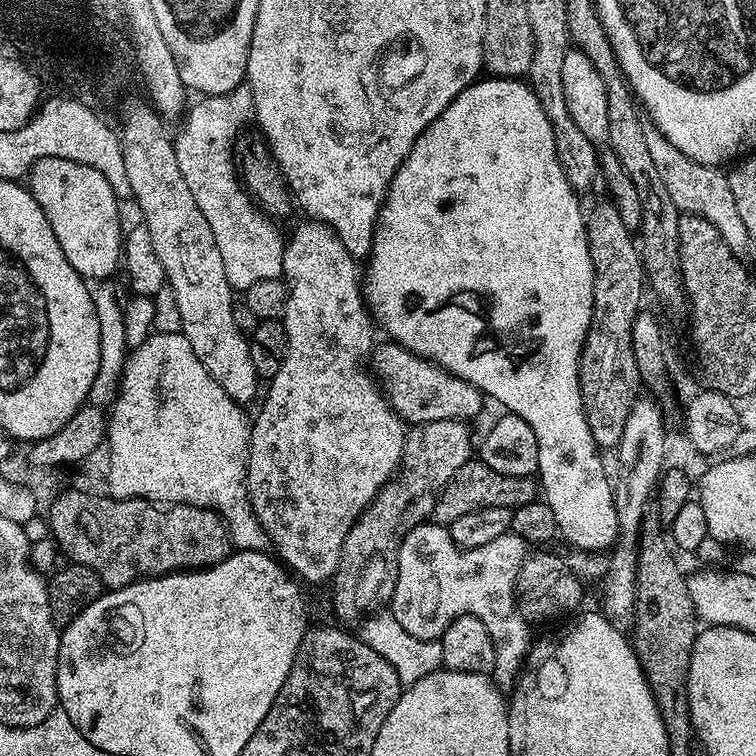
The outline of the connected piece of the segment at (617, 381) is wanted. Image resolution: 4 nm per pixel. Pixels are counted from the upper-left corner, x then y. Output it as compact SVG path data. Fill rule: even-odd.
M604 198L601 204L587 209L586 234L590 262L594 266L594 306L592 321L588 325L586 342L580 351L580 401L584 404L584 417L590 426L590 434L594 434L596 447L601 450L615 449L622 438L622 430L626 430L626 417L630 414L630 406L634 406L637 396L642 392L642 381L638 365L634 360L634 347L631 346L632 327L635 318L642 311L640 299L646 296L646 277L641 249L634 239L633 229L622 222L616 205L611 199Z

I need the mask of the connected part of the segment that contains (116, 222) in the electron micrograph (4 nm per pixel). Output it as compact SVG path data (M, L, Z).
M46 157L33 164L26 176L32 196L42 206L62 254L89 282L112 278L125 255L125 229L120 229L121 201L102 173L88 165L67 161L66 158Z

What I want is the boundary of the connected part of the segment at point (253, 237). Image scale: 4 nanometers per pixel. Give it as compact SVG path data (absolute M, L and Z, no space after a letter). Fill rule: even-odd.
M245 82L226 94L197 100L200 101L193 103L183 117L184 129L174 136L178 170L182 170L182 178L186 178L186 186L190 186L194 202L198 202L198 210L202 210L210 224L210 234L214 234L214 242L222 254L222 266L226 266L226 278L233 290L246 290L258 282L281 279L285 237L282 232L280 236L272 225L275 223L242 187L234 159L234 141L241 135L240 127L254 116L254 94Z

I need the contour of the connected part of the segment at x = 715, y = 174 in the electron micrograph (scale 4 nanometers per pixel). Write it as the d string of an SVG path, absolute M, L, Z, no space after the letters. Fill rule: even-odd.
M644 122L642 134L646 134L646 146L650 150L658 174L662 177L662 183L666 185L666 194L670 194L676 209L682 214L706 218L706 222L710 222L710 226L714 226L714 230L722 234L726 246L730 246L732 253L741 258L747 257L750 245L746 226L738 214L738 206L734 202L734 190L730 190L727 175L719 167L694 162L694 158L686 158L686 154L682 154L678 146L670 146L667 138L650 122Z

